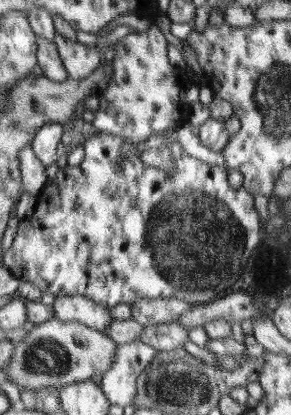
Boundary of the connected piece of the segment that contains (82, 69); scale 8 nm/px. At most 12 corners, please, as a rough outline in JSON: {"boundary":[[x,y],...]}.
{"boundary":[[56,32],[54,43],[72,79],[89,75],[103,57],[93,49]]}

